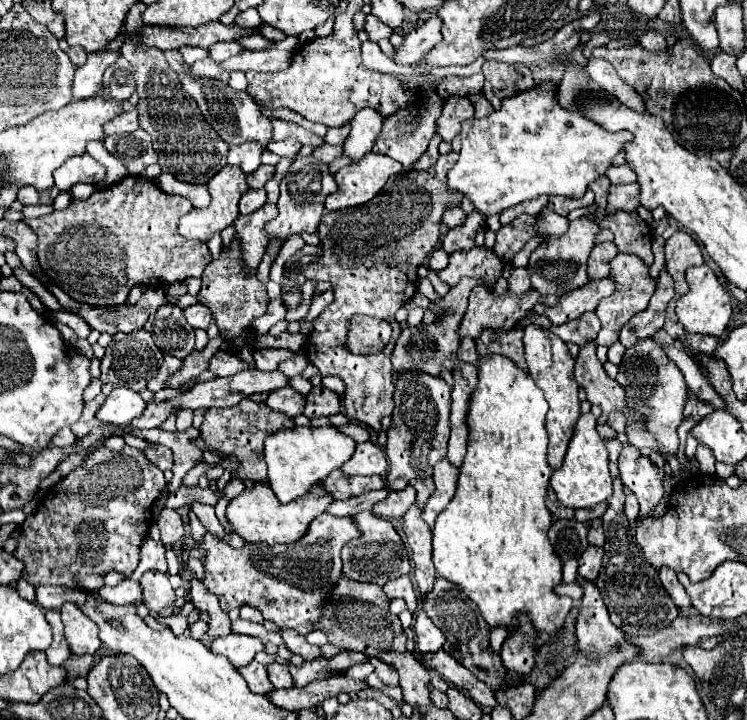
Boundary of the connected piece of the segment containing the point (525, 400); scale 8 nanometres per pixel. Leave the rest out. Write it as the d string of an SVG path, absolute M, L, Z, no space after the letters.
M493 354L479 364L479 386L473 392L467 416L469 446L459 470L457 492L449 506L437 516L433 528L433 562L437 576L457 584L459 590L479 606L489 628L517 628L517 616L525 614L539 634L553 636L563 628L573 600L553 590L563 582L563 562L555 556L547 538L553 518L545 506L545 498L553 470L549 470L547 464L545 414L547 402L541 390L531 382L529 374L509 362L509 358Z

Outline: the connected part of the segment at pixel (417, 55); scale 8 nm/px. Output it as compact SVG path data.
M433 14L427 22L423 22L421 26L413 28L403 44L399 48L395 48L395 56L393 62L395 64L413 64L417 60L421 60L423 54L427 54L429 50L433 50L433 46L437 46L441 42L441 22L437 18L437 14Z

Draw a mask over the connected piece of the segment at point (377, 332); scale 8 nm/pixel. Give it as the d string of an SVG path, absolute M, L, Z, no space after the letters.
M355 316L347 334L347 348L353 354L379 352L391 338L391 326L371 316Z

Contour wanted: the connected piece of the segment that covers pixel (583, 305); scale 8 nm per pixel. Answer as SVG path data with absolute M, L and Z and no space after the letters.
M611 278L591 280L583 288L577 288L569 294L563 294L559 298L559 302L555 304L555 308L547 308L547 310L541 308L539 314L547 316L551 320L551 324L561 326L569 320L579 318L585 312L593 312L603 298L613 294L613 290L615 290L615 286L613 286Z

